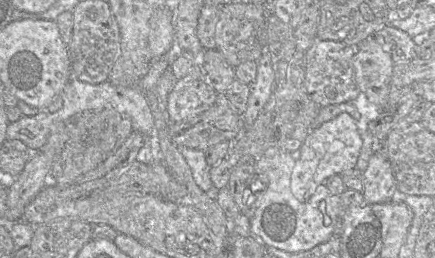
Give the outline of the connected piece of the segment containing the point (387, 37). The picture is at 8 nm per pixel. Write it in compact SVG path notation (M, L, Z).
M387 25L372 37L375 37L391 54L394 64L409 63L418 58L417 44L400 29Z

